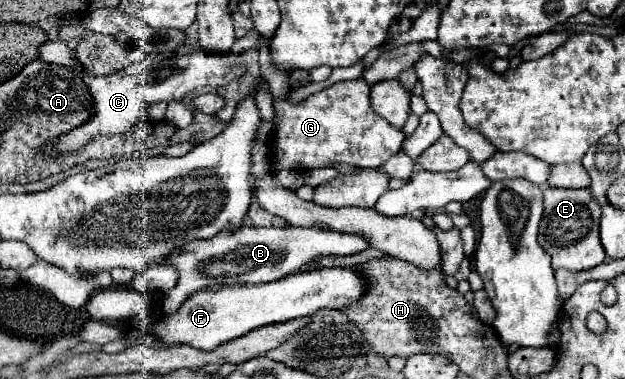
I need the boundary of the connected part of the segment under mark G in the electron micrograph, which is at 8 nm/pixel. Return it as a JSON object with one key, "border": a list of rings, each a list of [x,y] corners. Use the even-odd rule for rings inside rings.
{"border":[[[359,77],[355,81],[339,81],[311,97],[307,97],[299,105],[289,105],[285,99],[275,101],[275,115],[279,119],[277,137],[271,145],[271,169],[293,169],[293,165],[299,163],[299,169],[315,169],[325,167],[329,163],[349,163],[353,167],[381,167],[397,149],[401,147],[405,135],[403,131],[391,127],[383,117],[379,117],[369,103],[369,91],[371,87]]]}

